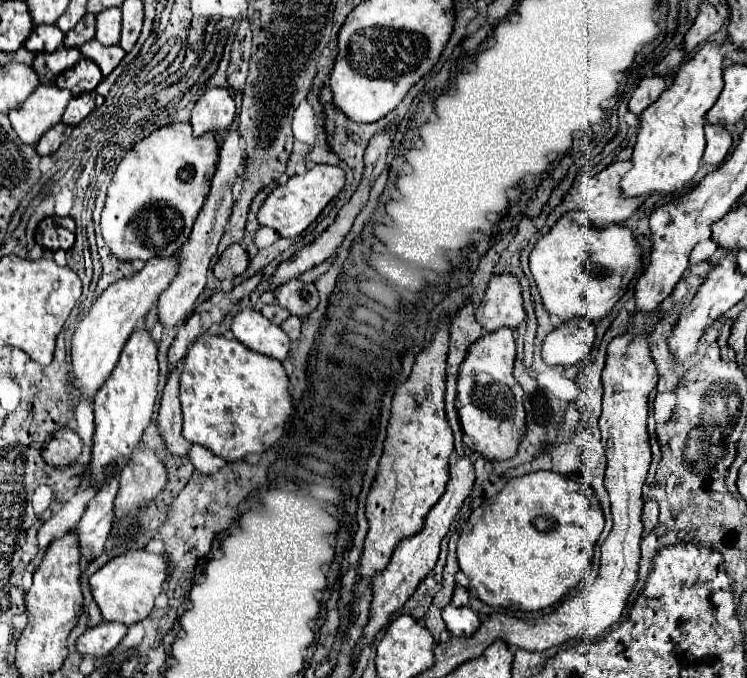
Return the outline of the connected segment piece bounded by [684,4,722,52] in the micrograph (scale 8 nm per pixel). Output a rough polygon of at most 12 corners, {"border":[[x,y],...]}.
{"border":[[702,4],[684,36],[692,52],[722,28],[716,6]]}

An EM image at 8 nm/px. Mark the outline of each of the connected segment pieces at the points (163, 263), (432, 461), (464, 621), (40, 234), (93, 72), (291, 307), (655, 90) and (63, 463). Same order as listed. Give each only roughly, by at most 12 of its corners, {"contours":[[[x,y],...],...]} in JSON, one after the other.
{"contours":[[[174,256],[110,284],[72,336],[72,384],[94,400],[176,274]],[[448,322],[394,394],[358,566],[372,578],[446,490]],[[448,604],[442,620],[454,636],[472,636],[480,626],[468,606]],[[48,216],[36,228],[44,250],[70,250],[76,224]],[[84,56],[64,72],[74,96],[92,92],[100,84],[98,64]],[[298,278],[274,288],[278,306],[306,316],[318,290]],[[662,76],[644,78],[630,98],[630,110],[642,114],[666,88]],[[68,428],[52,434],[42,458],[62,470],[76,462],[84,442]]]}

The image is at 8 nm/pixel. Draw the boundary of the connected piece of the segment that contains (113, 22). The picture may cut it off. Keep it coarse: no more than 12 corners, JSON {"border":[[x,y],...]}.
{"border":[[120,8],[96,14],[96,40],[118,44]]}

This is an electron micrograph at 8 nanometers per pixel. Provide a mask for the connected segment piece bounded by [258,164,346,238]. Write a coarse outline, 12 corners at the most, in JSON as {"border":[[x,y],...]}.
{"border":[[316,164],[276,186],[258,222],[300,236],[342,190],[344,170]]}

